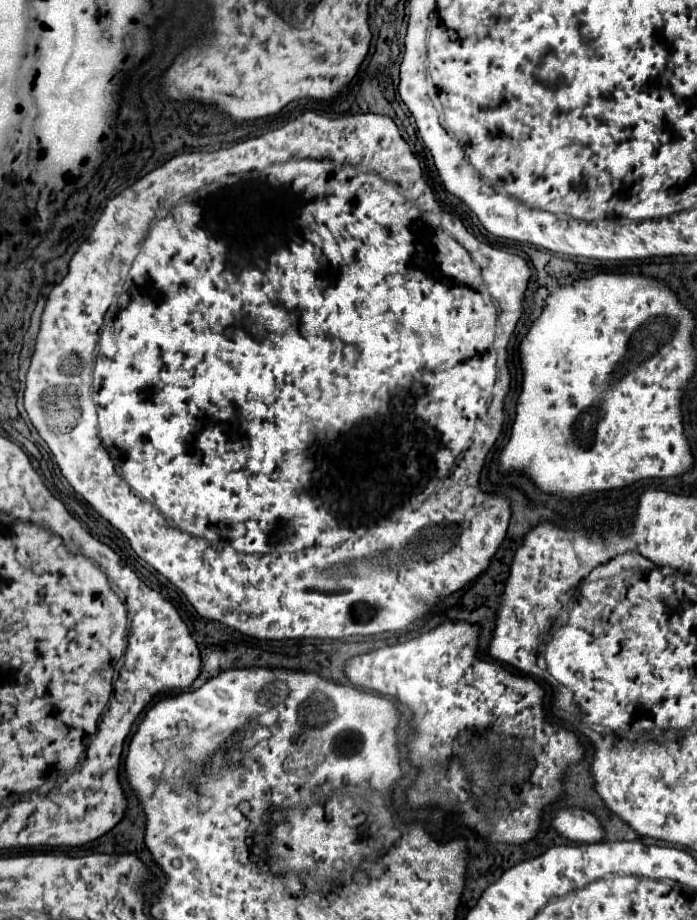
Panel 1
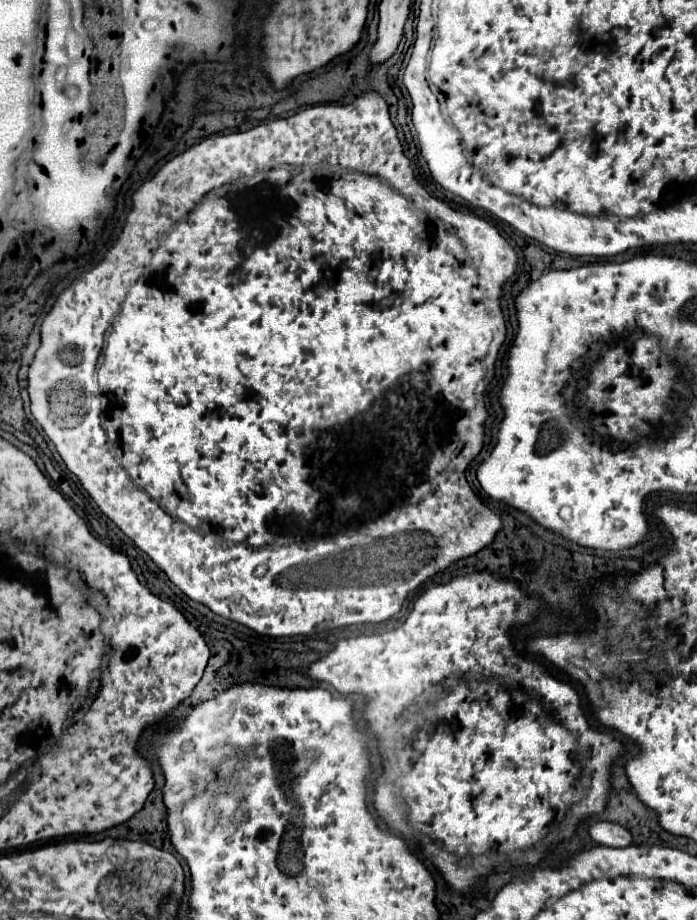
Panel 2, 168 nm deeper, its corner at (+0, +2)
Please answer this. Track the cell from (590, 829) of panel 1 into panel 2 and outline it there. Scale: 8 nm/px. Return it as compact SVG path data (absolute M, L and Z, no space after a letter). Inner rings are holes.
M593 822L589 826L589 836L597 844L609 844L609 846L631 844L631 834L615 822Z

